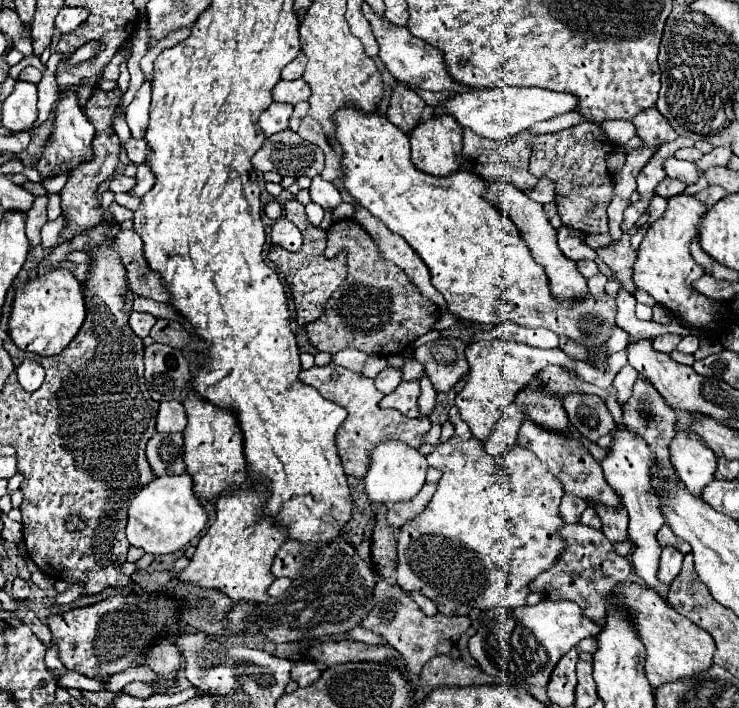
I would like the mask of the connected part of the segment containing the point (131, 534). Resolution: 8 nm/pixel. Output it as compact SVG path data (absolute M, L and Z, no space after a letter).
M189 474L161 476L143 486L129 504L127 540L131 546L143 548L149 554L171 554L185 548L207 524L207 510L193 494L193 480Z

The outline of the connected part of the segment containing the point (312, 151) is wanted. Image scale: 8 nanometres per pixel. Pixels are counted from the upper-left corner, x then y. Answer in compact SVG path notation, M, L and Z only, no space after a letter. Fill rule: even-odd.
M287 128L265 138L265 144L251 162L259 172L277 172L281 176L293 178L313 178L323 170L325 156L319 146L303 140L297 132Z

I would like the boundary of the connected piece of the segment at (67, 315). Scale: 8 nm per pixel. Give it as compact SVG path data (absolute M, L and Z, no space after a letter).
M57 268L17 288L9 318L9 336L21 350L35 352L39 356L55 356L75 338L83 320L85 296L81 282L69 270Z

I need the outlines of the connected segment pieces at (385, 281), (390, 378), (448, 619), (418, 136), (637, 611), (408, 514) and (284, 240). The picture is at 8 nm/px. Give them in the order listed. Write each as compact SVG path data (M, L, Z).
M351 218L337 220L327 230L325 256L335 256L337 252L347 252L349 274L329 298L325 314L305 326L317 350L339 352L343 348L357 348L365 354L391 356L405 352L415 338L433 330L441 310L419 294L417 286L409 282L401 268L379 256L371 236Z
M387 366L385 370L381 370L377 374L377 378L375 378L375 386L383 394L391 394L397 388L399 382L401 382L401 370L399 368L393 368L393 366Z
M379 580L373 590L373 608L365 620L361 620L361 628L367 628L375 634L379 634L387 644L391 644L407 662L409 676L407 680L417 688L419 684L419 672L427 660L433 656L449 654L449 650L457 644L459 636L471 626L469 616L425 616L419 606L413 602L411 594L405 592L397 584L389 584L387 580Z
M439 114L439 116L431 116L429 120L419 122L409 132L409 140L411 140L411 160L419 170L433 174L433 176L447 176L455 168L461 166L461 148L463 148L461 126L453 116Z
M619 584L615 588L617 596L623 600L623 604L629 608L633 622L637 626L637 632L647 648L647 660L645 660L645 672L653 688L659 688L661 684L673 682L673 680L685 680L689 676L695 676L695 672L703 672L705 668L713 666L713 654L717 646L713 644L713 638L703 628L697 628L689 618L681 616L679 612L673 612L669 604L663 602L657 592L647 588L645 584Z
M425 484L421 488L421 492L413 500L397 502L397 504L389 506L389 510L387 510L387 524L391 524L393 530L399 530L405 522L409 522L415 516L419 516L425 510L425 506L429 504L431 496L435 494L435 488L437 488L435 484Z
M279 218L271 228L271 242L283 246L289 252L297 252L303 244L303 238L293 222L289 222L287 218Z

